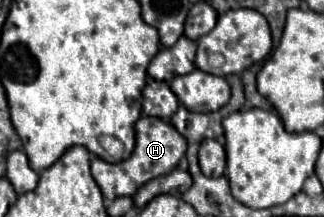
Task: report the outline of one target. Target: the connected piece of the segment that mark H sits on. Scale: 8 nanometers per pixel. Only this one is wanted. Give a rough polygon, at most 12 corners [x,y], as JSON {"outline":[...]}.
{"outline":[[159,117],[135,123],[121,163],[91,161],[103,197],[117,199],[175,169],[185,137]]}

